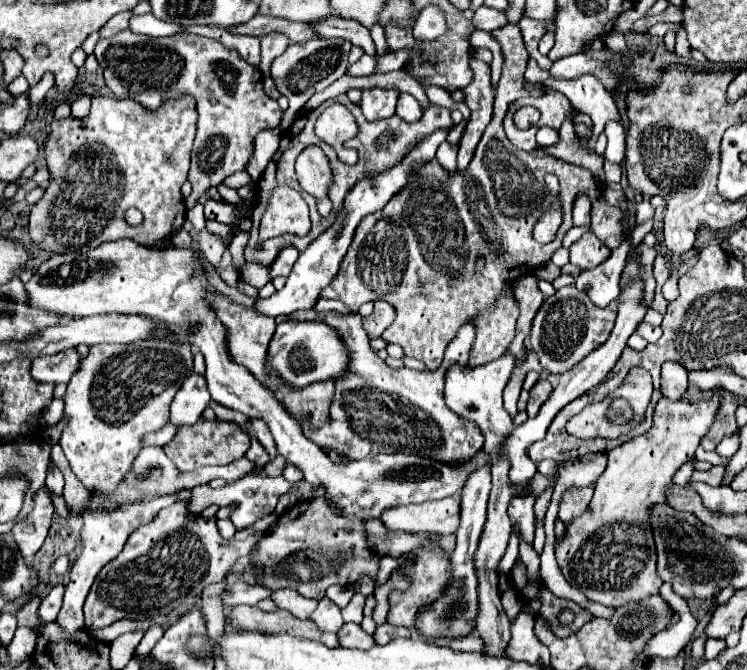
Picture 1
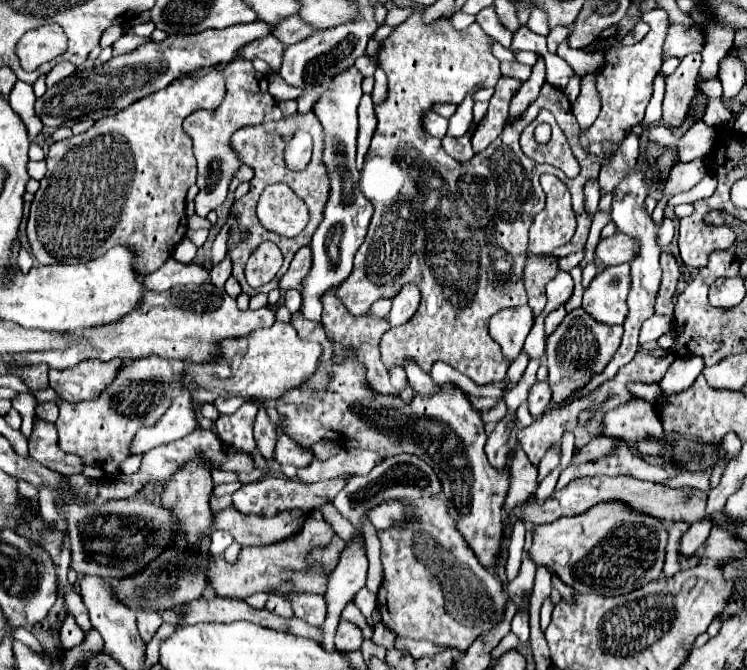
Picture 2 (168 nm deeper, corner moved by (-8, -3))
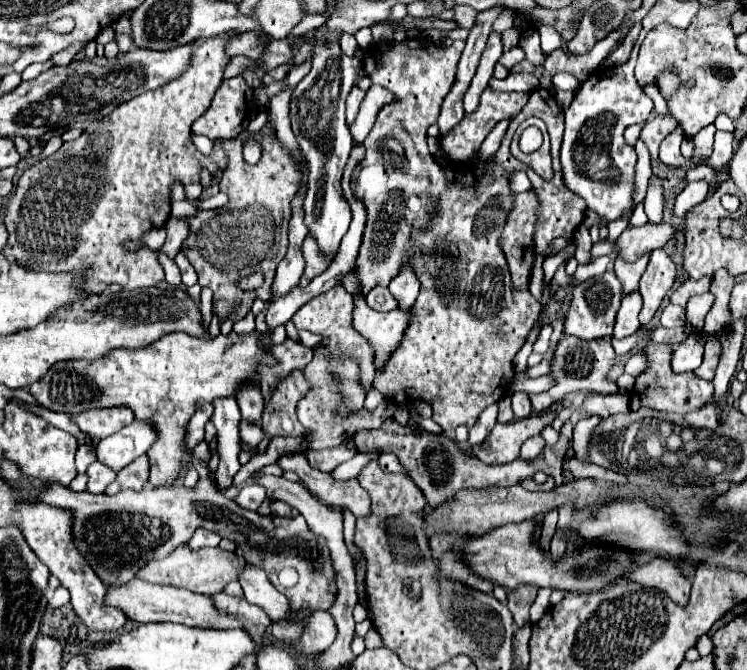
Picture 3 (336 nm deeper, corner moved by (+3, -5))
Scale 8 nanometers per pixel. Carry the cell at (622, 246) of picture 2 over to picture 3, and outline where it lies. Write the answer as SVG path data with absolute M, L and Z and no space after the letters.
M647 222L637 228L627 228L617 238L619 256L625 258L627 262L633 262L655 248L663 248L675 236L675 232L677 230L673 228L673 224L667 222L659 222L659 224Z

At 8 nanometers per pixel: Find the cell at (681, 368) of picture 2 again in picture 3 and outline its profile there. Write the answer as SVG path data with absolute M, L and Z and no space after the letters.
M689 334L689 338L675 346L673 352L673 370L675 372L691 372L697 370L703 362L703 344L701 334Z

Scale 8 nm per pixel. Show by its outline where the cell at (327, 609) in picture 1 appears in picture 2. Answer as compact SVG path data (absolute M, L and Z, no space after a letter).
M290 594L294 616L312 624L322 626L326 620L326 598L320 594Z

